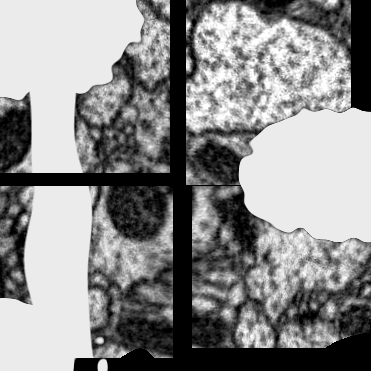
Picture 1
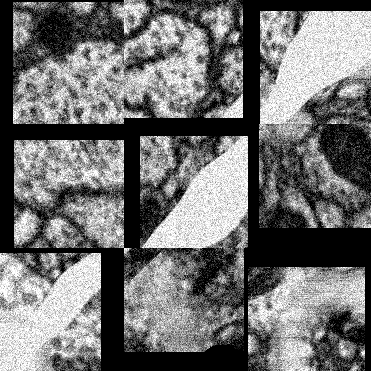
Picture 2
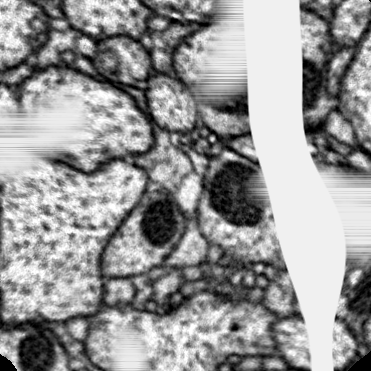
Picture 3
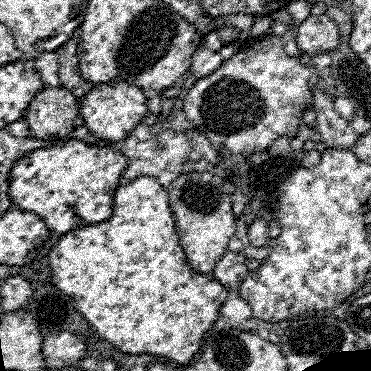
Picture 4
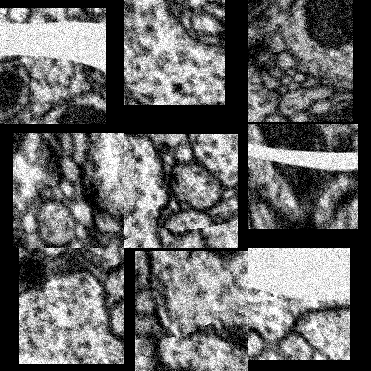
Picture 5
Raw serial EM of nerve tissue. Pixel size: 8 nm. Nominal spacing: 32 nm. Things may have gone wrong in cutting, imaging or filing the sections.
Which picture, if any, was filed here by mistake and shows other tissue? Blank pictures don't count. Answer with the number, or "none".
none

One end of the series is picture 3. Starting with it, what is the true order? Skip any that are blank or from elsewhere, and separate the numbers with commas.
3, 5, 4, 1, 2

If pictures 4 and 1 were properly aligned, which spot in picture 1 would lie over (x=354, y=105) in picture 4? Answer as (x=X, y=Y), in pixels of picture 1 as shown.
(x=203, y=314)

